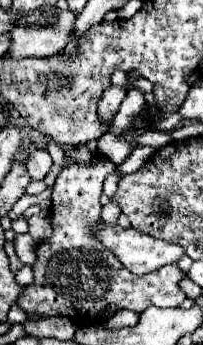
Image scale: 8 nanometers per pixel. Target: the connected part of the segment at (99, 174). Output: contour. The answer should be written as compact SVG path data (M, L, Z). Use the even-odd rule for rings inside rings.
M95 159L91 165L71 163L65 167L53 187L53 235L49 241L37 245L37 261L33 265L33 283L27 285L17 297L17 305L27 313L39 313L41 317L71 317L79 325L89 325L99 321L99 311L107 305L119 305L121 309L131 309L135 313L147 307L179 307L185 293L179 289L185 273L171 263L147 275L133 275L117 263L111 251L105 251L101 243L89 235L89 225L101 219L99 197L103 193L103 181L115 165L105 159Z

